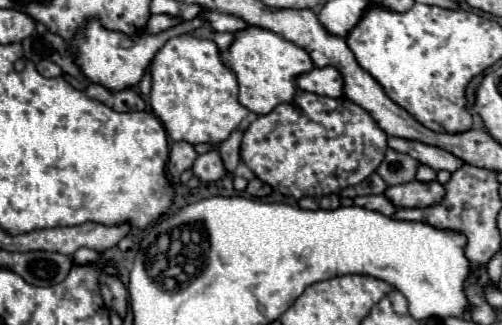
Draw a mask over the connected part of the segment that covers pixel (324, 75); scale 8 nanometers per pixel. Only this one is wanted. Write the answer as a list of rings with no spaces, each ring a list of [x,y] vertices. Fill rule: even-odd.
[[[333,66],[313,68],[311,72],[297,76],[295,84],[301,90],[313,92],[319,96],[329,96],[329,98],[341,98],[343,96],[343,78]]]

